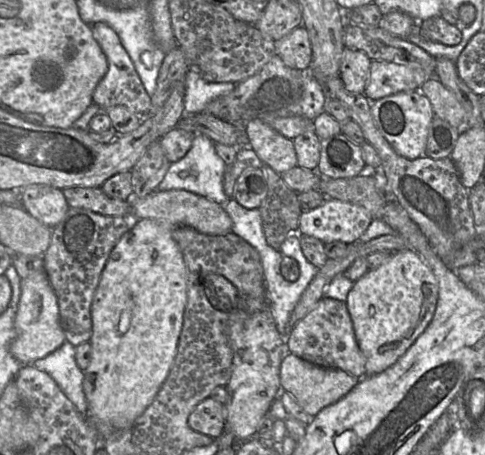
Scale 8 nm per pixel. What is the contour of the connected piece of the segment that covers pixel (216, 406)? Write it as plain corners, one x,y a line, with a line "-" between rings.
208,396
195,406
188,417
188,424
195,431
218,438
226,424
225,404

